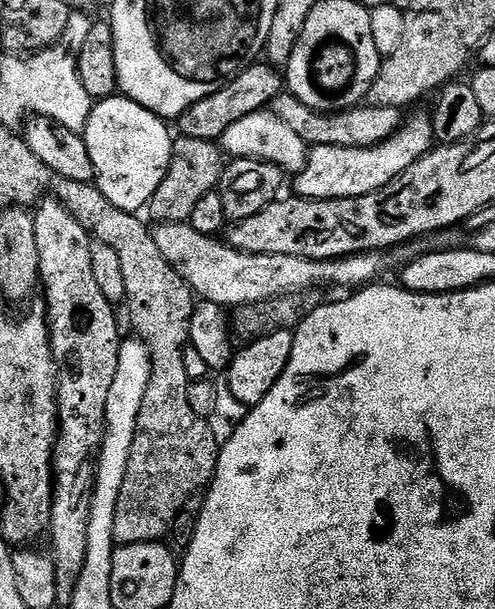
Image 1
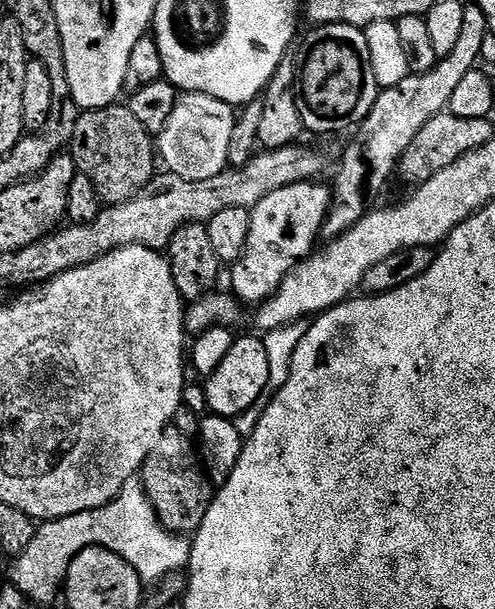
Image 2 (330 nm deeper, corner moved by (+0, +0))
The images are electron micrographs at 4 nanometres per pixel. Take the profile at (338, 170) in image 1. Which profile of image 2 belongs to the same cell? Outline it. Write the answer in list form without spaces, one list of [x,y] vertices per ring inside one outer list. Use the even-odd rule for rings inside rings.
[[[305,182],[282,186],[282,190],[274,190],[274,194],[266,194],[262,202],[258,202],[250,209],[250,238],[246,238],[246,250],[242,258],[231,265],[232,288],[237,301],[241,305],[259,306],[264,301],[276,295],[282,282],[296,269],[297,264],[308,259],[317,247],[316,239],[321,239],[324,230],[324,219],[328,216],[328,207],[332,204],[332,194],[320,182]]]

